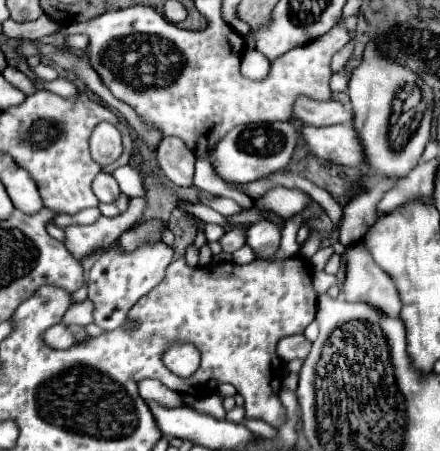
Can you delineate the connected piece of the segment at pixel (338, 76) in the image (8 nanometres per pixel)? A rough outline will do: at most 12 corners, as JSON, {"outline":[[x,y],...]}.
{"outline":[[334,73],[330,88],[334,93],[348,89],[348,77]]}

